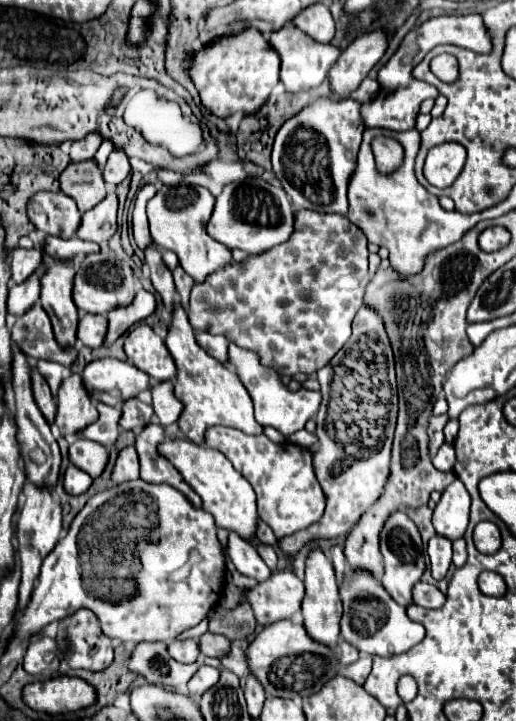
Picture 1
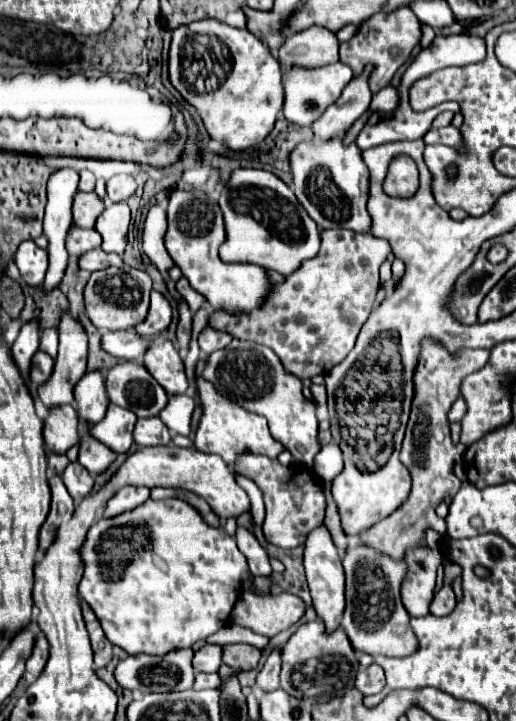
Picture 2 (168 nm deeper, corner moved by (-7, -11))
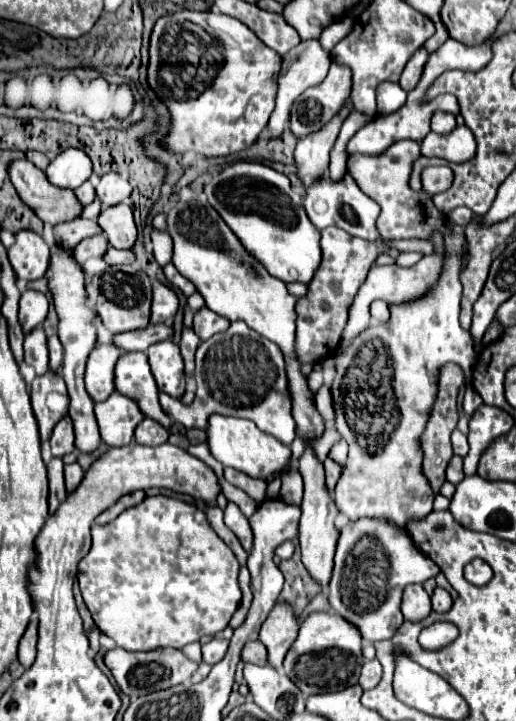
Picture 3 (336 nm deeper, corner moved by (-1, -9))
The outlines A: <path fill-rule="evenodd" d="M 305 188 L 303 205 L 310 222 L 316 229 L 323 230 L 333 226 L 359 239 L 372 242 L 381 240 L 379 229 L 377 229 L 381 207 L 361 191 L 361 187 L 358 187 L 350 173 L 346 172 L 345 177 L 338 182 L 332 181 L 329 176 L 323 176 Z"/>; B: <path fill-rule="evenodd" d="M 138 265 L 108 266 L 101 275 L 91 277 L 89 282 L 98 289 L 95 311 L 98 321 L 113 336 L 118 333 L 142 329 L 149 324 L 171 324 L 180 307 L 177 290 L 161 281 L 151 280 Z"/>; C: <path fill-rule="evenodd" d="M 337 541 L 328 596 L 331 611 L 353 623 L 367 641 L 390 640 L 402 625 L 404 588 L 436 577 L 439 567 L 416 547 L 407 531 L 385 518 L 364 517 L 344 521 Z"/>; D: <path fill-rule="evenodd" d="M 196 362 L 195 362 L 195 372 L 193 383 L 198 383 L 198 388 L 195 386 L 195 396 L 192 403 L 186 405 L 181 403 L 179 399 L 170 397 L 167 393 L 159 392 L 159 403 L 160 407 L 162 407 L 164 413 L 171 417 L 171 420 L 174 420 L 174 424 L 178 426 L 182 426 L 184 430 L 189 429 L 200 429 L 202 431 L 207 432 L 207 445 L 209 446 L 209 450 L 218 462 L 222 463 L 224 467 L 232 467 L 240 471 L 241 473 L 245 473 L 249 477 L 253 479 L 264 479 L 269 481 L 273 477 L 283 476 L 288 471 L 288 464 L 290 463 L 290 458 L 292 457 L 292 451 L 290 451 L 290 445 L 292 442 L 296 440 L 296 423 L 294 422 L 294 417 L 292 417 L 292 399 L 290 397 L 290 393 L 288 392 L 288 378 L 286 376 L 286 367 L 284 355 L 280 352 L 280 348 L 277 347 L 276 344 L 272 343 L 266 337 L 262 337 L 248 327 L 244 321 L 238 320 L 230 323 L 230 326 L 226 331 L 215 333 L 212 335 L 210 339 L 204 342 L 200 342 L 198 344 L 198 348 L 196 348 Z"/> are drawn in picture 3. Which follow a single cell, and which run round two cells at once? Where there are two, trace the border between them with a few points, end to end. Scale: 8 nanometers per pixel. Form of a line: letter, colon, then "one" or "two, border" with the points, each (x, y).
A: one
B: two, border (152, 281), (151, 302), (150, 323)
C: one
D: two, border (207, 431), (208, 419), (215, 413), (247, 418), (263, 432), (273, 435), (288, 446)

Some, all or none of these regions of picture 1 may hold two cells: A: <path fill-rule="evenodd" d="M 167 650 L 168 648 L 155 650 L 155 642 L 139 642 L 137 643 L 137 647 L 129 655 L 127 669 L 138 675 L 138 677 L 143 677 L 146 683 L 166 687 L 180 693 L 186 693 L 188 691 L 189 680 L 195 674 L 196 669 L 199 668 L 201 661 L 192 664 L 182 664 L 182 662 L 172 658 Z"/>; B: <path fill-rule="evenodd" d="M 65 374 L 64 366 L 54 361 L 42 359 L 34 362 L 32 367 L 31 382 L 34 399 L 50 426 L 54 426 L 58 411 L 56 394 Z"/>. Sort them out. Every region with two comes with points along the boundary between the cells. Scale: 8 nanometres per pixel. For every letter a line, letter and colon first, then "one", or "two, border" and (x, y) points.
A: one
B: two, border (33, 367), (44, 379), (55, 396)

